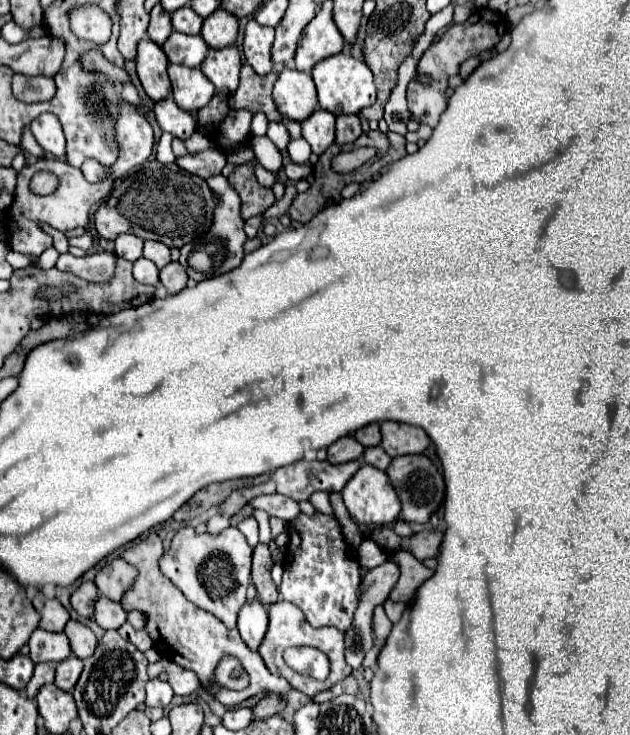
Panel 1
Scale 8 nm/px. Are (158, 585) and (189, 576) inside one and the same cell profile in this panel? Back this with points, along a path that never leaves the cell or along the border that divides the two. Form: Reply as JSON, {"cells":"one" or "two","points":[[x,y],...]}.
{"cells":"two","points":[[165,551],[163,556],[161,556],[159,566],[162,573],[168,579],[171,579],[176,584],[176,587],[179,587],[180,591],[182,591]]}

